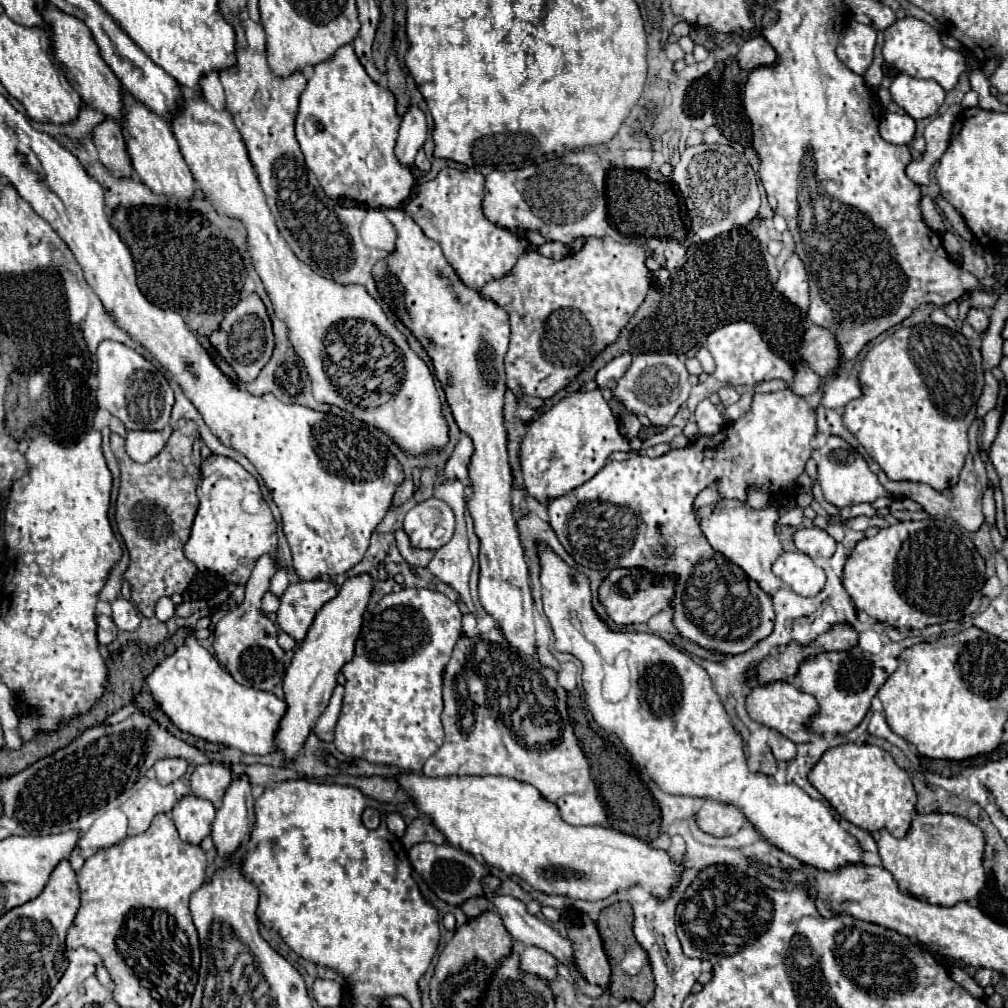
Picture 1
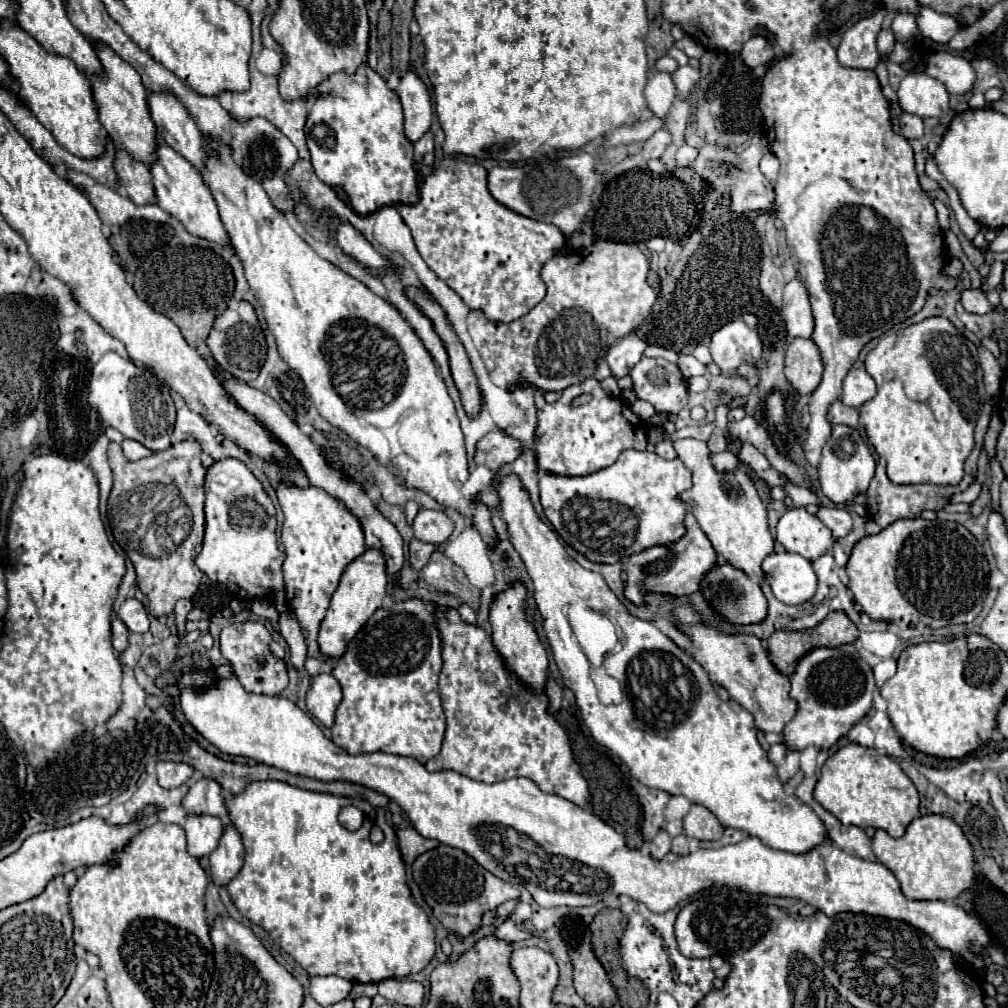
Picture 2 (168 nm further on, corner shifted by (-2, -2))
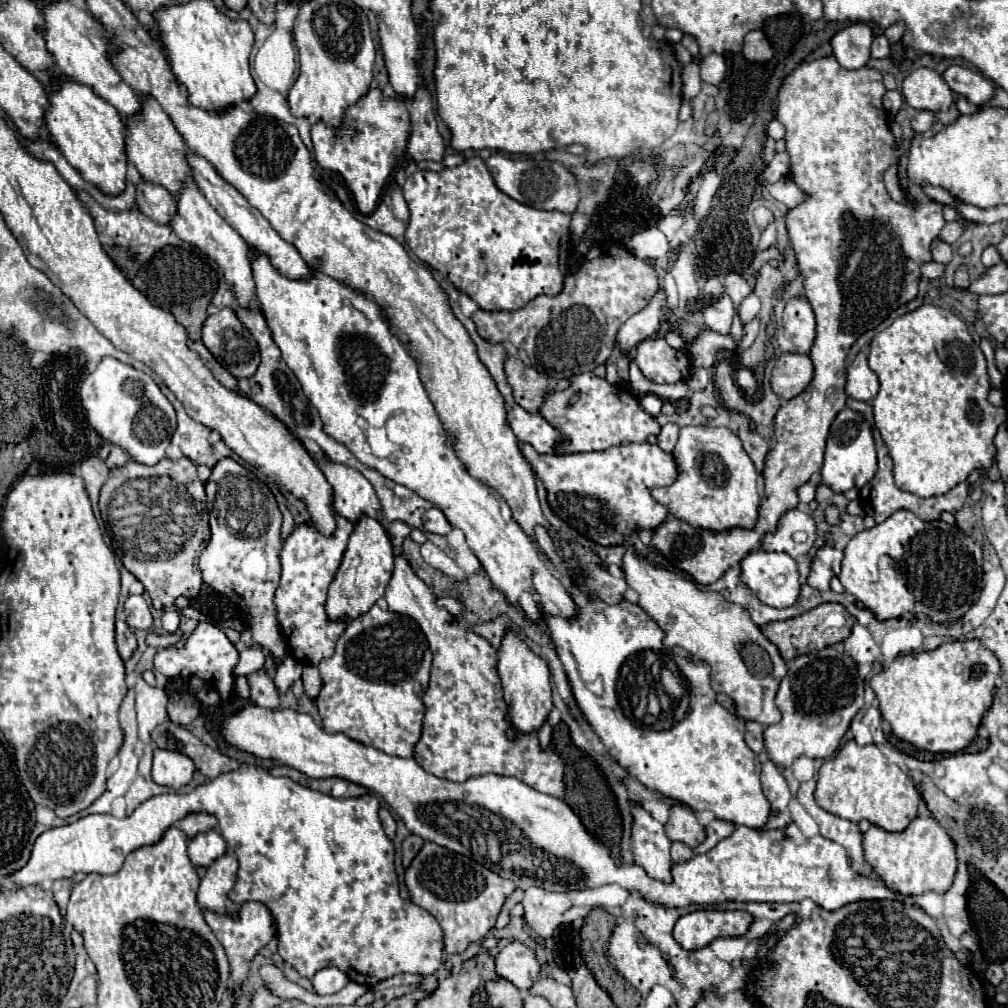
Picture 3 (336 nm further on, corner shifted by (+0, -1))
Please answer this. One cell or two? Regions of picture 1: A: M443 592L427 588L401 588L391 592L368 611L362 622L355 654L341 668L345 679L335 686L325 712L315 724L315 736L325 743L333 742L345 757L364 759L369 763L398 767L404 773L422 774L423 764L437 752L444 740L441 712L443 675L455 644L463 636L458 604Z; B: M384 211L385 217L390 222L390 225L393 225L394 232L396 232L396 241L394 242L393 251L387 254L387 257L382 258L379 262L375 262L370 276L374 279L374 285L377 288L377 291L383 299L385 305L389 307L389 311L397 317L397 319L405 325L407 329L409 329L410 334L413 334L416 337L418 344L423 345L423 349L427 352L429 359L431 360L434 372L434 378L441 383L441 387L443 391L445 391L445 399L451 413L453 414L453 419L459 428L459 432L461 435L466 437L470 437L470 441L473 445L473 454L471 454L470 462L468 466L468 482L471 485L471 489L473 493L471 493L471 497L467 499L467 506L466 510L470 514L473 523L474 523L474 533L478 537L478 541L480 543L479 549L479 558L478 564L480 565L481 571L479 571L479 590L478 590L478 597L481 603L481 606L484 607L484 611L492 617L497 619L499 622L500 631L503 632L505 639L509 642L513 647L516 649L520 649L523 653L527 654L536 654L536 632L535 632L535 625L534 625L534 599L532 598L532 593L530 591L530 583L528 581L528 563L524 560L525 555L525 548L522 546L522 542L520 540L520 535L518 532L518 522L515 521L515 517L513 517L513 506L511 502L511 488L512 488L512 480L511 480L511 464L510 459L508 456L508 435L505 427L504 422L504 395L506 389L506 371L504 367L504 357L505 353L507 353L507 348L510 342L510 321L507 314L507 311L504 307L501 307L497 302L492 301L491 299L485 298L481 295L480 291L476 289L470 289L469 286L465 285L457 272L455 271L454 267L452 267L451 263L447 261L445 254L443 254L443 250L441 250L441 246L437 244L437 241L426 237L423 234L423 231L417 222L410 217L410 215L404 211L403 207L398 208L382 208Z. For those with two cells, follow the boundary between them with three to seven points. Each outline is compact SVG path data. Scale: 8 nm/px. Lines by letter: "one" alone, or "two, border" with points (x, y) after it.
A: two, border (342, 681), (343, 695), (333, 730), (333, 741)
B: one

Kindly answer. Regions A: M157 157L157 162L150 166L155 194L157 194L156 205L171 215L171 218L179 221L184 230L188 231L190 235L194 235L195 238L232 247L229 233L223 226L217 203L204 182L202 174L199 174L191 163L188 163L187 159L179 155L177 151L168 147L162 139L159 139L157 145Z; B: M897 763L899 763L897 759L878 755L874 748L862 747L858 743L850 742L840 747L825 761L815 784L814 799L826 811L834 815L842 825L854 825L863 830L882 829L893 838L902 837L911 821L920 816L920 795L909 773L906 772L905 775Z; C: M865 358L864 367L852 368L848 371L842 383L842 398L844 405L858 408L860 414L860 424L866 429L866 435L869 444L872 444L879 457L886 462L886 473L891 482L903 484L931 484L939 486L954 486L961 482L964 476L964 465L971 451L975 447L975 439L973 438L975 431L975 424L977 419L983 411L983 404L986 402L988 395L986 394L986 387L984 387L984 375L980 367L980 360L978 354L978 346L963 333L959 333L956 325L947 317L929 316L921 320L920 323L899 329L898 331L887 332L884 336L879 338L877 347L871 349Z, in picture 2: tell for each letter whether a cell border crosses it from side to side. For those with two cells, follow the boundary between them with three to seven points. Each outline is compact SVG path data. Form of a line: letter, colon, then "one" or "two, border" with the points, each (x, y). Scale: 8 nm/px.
A: one
B: one
C: two, border (865, 367), (866, 372), (875, 383), (876, 392), (870, 399), (857, 407)

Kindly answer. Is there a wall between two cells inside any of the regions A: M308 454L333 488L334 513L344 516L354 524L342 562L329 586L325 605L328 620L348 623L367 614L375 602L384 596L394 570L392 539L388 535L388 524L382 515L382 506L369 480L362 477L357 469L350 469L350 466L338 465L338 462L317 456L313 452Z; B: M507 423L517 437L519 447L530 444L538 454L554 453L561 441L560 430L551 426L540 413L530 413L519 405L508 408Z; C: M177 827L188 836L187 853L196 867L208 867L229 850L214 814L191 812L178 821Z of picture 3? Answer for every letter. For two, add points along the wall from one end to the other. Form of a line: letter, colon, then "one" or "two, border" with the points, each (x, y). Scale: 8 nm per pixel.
A: two, border (354, 525), (364, 515), (368, 515), (386, 528)
B: one
C: two, border (217, 829), (210, 827), (188, 838)

